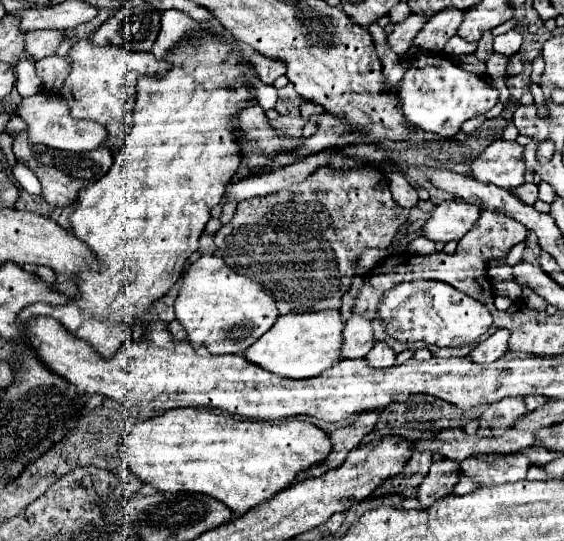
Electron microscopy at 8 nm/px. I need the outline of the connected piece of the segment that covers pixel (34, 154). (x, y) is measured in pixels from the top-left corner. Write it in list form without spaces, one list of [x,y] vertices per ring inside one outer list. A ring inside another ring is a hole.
[[[24,133],[14,135],[12,151],[20,163],[32,169],[32,173],[42,183],[42,199],[56,207],[66,207],[76,201],[78,191],[96,183],[98,177],[106,175],[106,171],[112,165],[112,153],[108,149],[94,149],[88,153],[70,153],[70,151],[58,151],[50,149],[46,145],[28,145],[28,139]]]

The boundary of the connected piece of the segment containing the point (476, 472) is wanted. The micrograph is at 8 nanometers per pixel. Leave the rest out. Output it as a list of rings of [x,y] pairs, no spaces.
[[[522,455],[506,457],[496,463],[484,463],[478,459],[464,459],[460,463],[462,473],[474,477],[482,485],[502,485],[512,481],[522,481],[530,467],[530,461]]]

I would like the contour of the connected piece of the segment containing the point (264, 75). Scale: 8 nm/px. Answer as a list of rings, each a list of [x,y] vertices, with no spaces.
[[[256,51],[248,57],[248,61],[254,65],[256,75],[260,77],[260,81],[266,83],[266,85],[272,85],[280,75],[286,73],[286,67],[282,65],[282,61],[276,61],[276,59],[264,57],[264,55],[256,53]]]

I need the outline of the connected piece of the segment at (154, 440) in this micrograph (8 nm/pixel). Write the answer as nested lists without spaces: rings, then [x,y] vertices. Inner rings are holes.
[[[170,409],[158,417],[136,423],[126,429],[120,445],[122,463],[146,485],[158,491],[196,491],[228,505],[234,517],[242,517],[252,507],[268,501],[280,489],[286,489],[298,471],[304,471],[326,459],[332,449],[328,433],[308,421],[264,423],[236,415],[224,415],[200,409]]]

